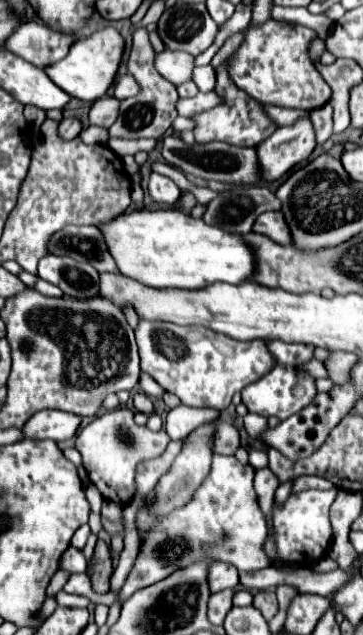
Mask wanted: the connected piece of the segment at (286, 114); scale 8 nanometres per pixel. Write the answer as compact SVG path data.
M265 107L267 109L267 113L269 113L269 117L271 119L275 119L275 121L279 121L281 125L293 125L295 121L299 121L299 119L303 119L303 117L307 117L309 119L309 113L307 111L295 111L295 109L281 109L281 107Z

